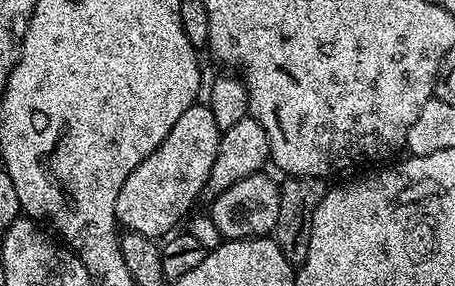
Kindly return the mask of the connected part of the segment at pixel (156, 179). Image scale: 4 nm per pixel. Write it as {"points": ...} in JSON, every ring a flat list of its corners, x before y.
{"points":[[194,102,190,108,183,110,179,122,171,126,171,134,167,134,156,150,143,158,135,170,131,170,127,182,123,182,119,198,115,198,118,225,150,238,172,233,176,229,173,227,194,211,193,203,202,199,211,166,215,166,215,158,219,154,222,131,208,103]]}

